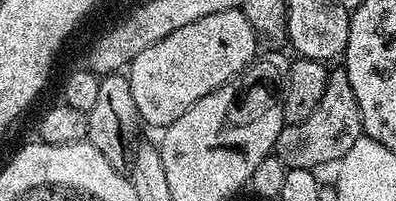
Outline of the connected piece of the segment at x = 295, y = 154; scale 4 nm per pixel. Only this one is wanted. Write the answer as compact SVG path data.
M333 68L329 70L327 92L323 92L319 108L314 114L307 116L307 120L284 126L277 137L275 156L288 169L316 171L317 166L325 166L328 162L340 163L347 148L351 148L351 144L355 144L355 140L361 137L361 113L355 100L355 92L351 92L351 80L347 80L344 69Z

